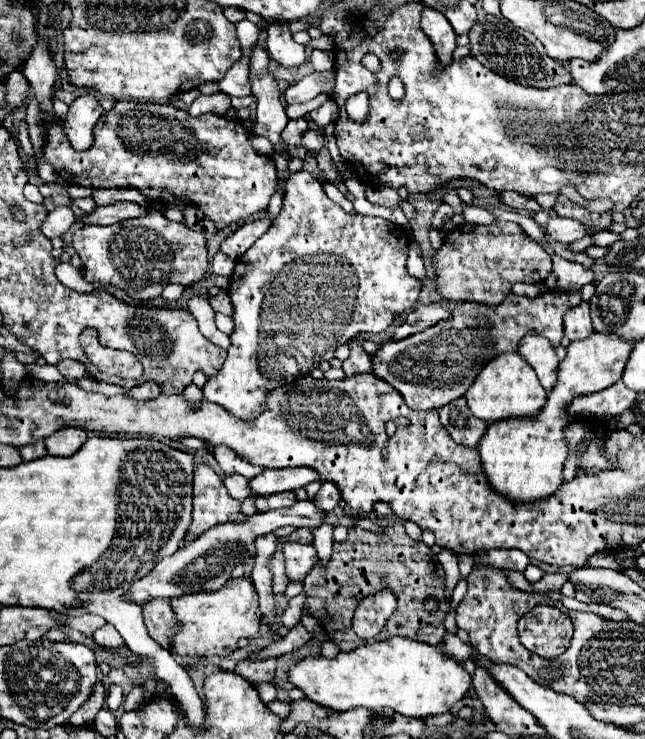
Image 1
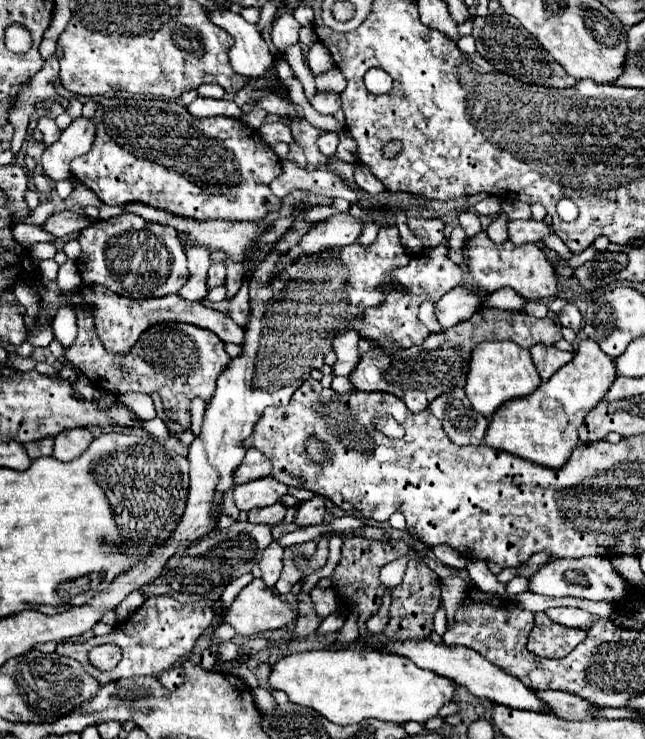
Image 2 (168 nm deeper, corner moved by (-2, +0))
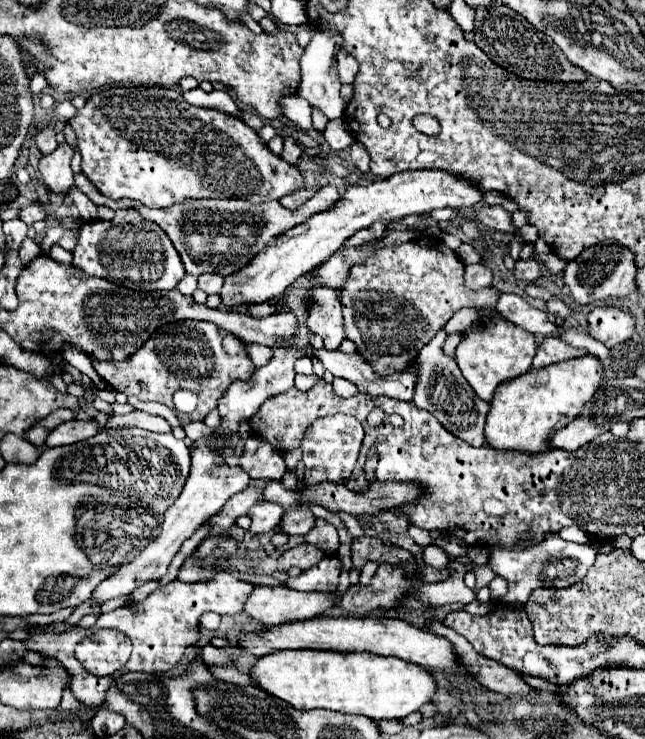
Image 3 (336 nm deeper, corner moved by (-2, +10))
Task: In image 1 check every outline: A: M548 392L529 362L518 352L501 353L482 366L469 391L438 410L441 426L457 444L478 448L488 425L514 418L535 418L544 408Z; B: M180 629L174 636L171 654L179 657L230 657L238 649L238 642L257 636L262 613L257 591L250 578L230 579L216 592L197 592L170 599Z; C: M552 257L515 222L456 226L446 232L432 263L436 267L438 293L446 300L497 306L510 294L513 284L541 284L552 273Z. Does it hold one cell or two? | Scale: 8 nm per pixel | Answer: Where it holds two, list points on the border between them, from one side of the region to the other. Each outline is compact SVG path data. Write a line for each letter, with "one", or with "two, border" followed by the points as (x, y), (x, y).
A: two, border (464, 396), (467, 407), (479, 419), (488, 424)
B: one
C: one

